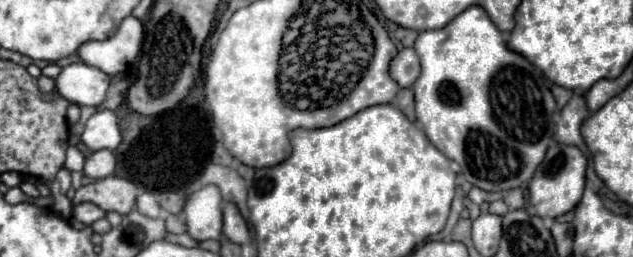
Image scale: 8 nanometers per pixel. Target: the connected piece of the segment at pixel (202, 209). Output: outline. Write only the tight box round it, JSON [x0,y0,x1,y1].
[183,186,223,240]

